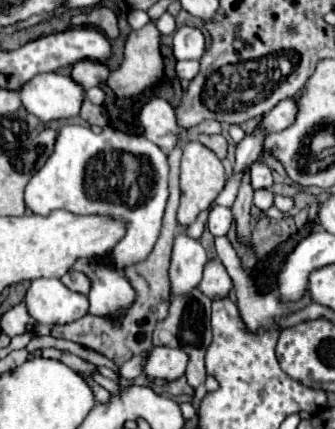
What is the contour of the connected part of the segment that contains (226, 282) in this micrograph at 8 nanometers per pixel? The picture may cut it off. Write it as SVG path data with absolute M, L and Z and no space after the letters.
M212 258L204 266L204 278L198 284L198 288L212 300L228 296L228 290L232 288L232 280L224 268L224 264L218 258Z

